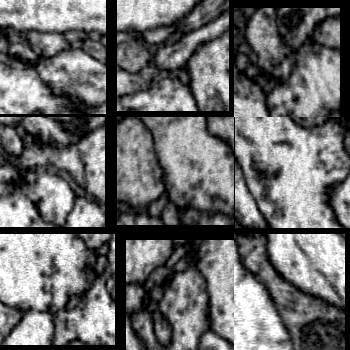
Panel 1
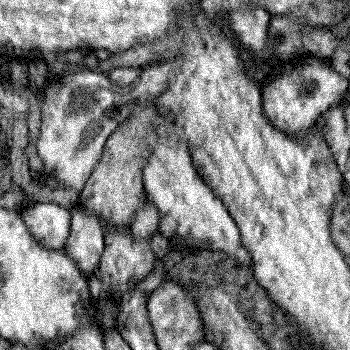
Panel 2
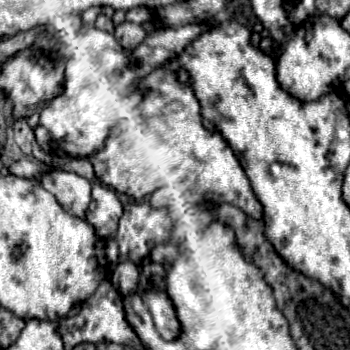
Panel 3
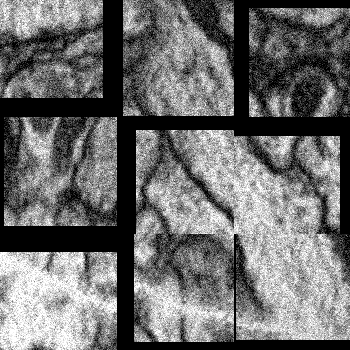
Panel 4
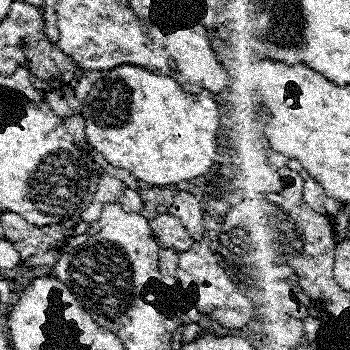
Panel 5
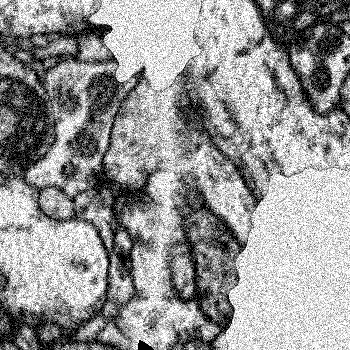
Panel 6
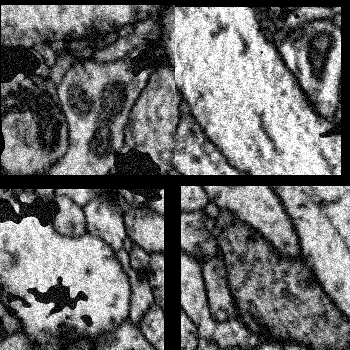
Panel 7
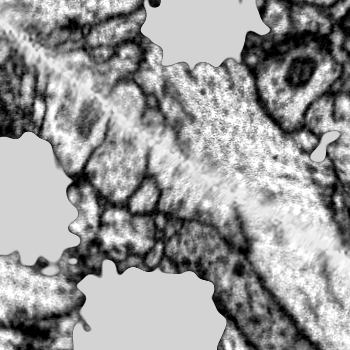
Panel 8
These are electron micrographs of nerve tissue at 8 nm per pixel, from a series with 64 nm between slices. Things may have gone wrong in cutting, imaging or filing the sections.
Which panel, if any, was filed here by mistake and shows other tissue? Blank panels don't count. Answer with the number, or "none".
5

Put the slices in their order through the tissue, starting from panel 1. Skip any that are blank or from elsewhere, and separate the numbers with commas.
1, 3, 2, 8, 4, 7, 6

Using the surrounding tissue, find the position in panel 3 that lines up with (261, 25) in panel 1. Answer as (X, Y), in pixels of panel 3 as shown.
(271, 3)

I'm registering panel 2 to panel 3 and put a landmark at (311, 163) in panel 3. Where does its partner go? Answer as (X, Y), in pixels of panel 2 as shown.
(295, 204)

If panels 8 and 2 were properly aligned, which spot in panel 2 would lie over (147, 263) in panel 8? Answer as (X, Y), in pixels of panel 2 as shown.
(147, 285)

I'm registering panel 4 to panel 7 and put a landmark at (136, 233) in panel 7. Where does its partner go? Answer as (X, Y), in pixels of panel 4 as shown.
(95, 266)

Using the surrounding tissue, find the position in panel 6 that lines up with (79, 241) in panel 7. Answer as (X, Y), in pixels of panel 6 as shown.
(66, 226)

